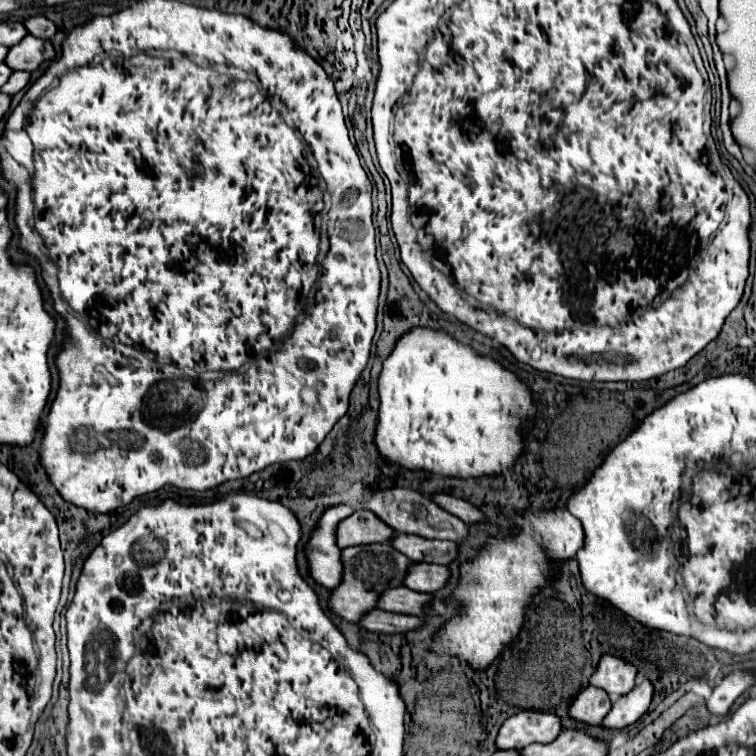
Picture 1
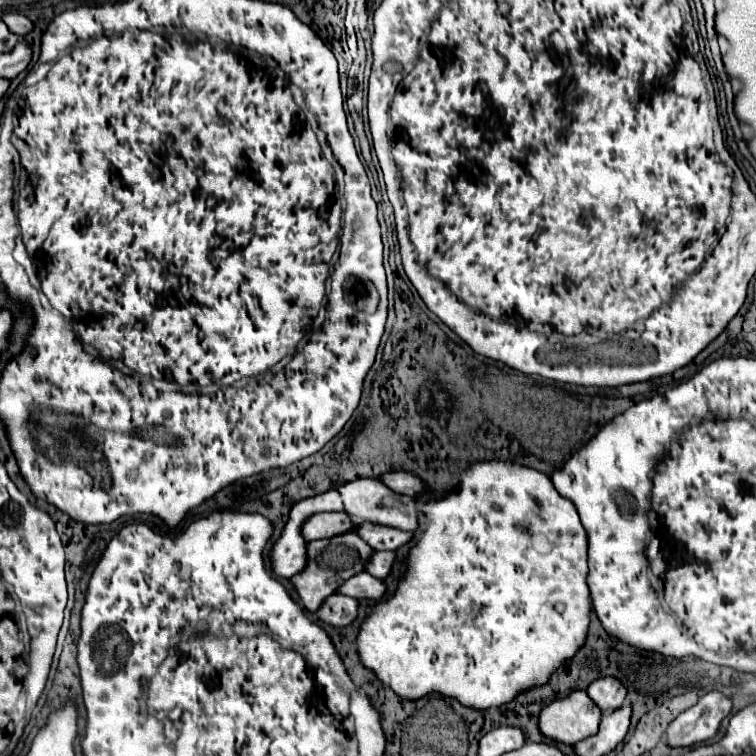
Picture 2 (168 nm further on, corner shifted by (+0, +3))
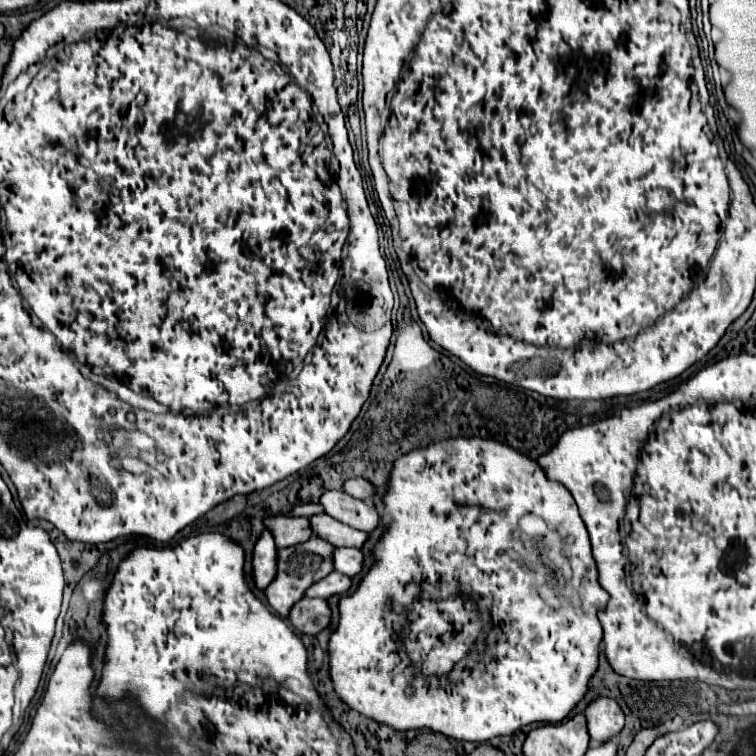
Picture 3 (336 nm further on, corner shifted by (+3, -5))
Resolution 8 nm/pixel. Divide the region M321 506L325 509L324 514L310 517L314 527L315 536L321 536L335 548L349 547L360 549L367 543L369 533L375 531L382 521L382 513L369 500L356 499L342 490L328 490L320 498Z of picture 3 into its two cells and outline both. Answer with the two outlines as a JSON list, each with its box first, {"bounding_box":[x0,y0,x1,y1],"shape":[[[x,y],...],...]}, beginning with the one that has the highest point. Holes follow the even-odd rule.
[{"bounding_box":[320,490,382,534],"shape":[[[342,490],[324,492],[320,503],[327,515],[368,534],[375,531],[382,521],[382,513],[371,501],[356,499]]]},{"bounding_box":[310,513,370,550],"shape":[[[327,513],[314,515],[310,517],[310,521],[314,527],[315,536],[321,536],[322,539],[332,543],[335,548],[349,547],[361,550],[370,537],[368,533],[353,529],[346,523],[340,523]]]}]

